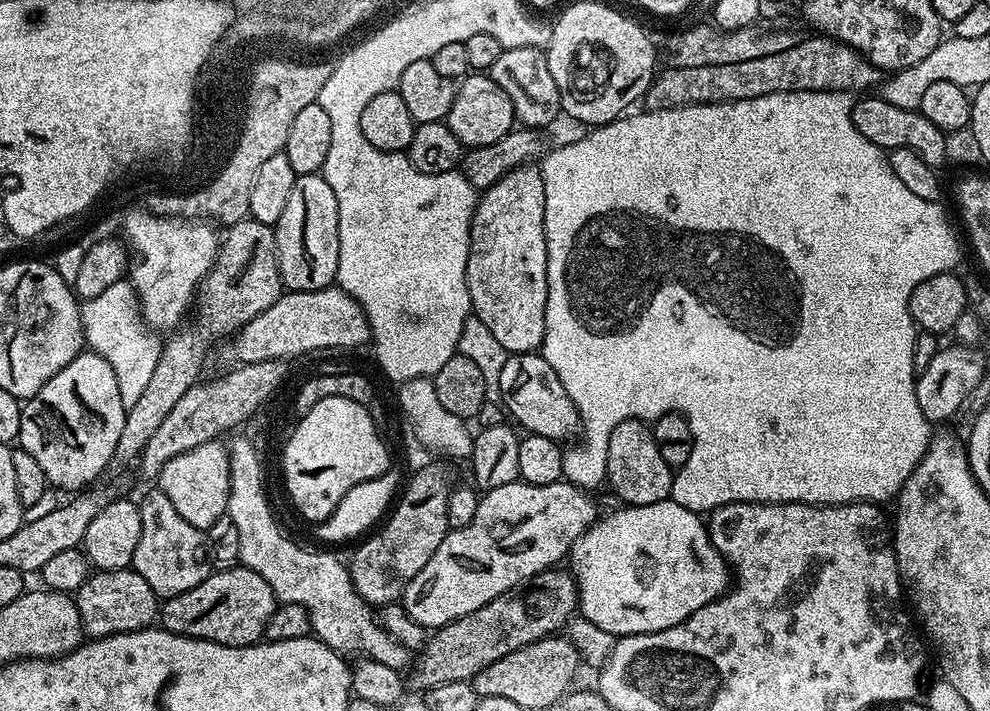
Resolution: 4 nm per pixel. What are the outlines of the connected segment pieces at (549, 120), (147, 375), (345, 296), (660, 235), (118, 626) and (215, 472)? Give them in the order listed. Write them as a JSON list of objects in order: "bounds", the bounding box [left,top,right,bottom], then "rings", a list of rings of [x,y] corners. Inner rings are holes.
[{"bounds":[490,46,561,130],"rings":[[[530,46],[505,48],[498,62],[494,62],[490,69],[490,75],[494,82],[498,82],[498,86],[502,86],[502,90],[506,90],[506,94],[510,94],[517,121],[523,127],[541,130],[540,128],[554,123],[556,119],[561,119],[558,86],[554,82],[554,74],[550,74],[550,62],[545,49]]]},{"bounds":[80,278,164,410],"rings":[[[126,278],[119,280],[98,294],[98,297],[83,301],[80,317],[87,347],[100,357],[106,358],[114,370],[122,406],[126,410],[134,407],[154,374],[164,344],[161,337],[143,323],[140,301],[131,281]]]},{"bounds":[235,286,372,364],"rings":[[[339,286],[310,290],[285,291],[274,306],[262,310],[258,318],[250,318],[246,326],[235,333],[236,356],[240,364],[253,364],[267,360],[292,362],[295,356],[307,352],[320,352],[323,348],[360,348],[372,339],[368,315],[349,292]]]},{"bounds":[539,92,960,514],"rings":[[[779,92],[778,94],[762,94],[762,98],[749,100],[725,100],[723,104],[684,104],[681,108],[653,108],[643,110],[637,116],[625,114],[609,124],[602,124],[591,129],[589,136],[581,140],[572,140],[561,148],[556,148],[544,164],[539,165],[544,183],[544,233],[546,234],[546,254],[548,255],[548,302],[546,306],[546,334],[542,345],[542,355],[550,362],[554,374],[558,374],[558,382],[566,386],[566,394],[574,402],[580,415],[582,437],[584,441],[577,446],[576,452],[564,452],[562,470],[563,479],[569,484],[585,490],[593,490],[608,479],[608,443],[610,434],[618,422],[627,420],[643,420],[654,422],[667,412],[678,412],[688,419],[688,424],[696,424],[696,436],[692,439],[692,449],[696,456],[690,458],[680,470],[684,474],[684,484],[672,484],[671,499],[686,506],[697,514],[711,513],[712,509],[723,504],[818,504],[835,506],[837,504],[859,504],[861,502],[891,501],[899,496],[906,478],[920,465],[920,459],[926,454],[928,444],[934,435],[933,425],[922,414],[916,397],[916,377],[914,366],[914,350],[918,329],[910,314],[910,294],[914,294],[914,286],[918,282],[926,282],[926,278],[934,278],[934,274],[953,271],[960,260],[960,244],[956,241],[956,232],[944,213],[943,203],[918,198],[918,194],[910,194],[910,189],[902,183],[898,174],[888,161],[888,152],[874,146],[858,130],[852,121],[853,97],[847,92]]]},{"bounds":[74,568,158,638],"rings":[[[132,568],[113,572],[93,571],[86,582],[74,594],[78,614],[82,618],[84,635],[88,638],[106,638],[114,634],[137,632],[153,627],[158,616],[158,597],[150,590],[150,582]]]},{"bounds":[158,439,230,530],"rings":[[[219,439],[206,442],[202,446],[194,446],[194,450],[186,450],[178,454],[178,458],[170,458],[166,466],[162,466],[158,477],[158,488],[170,498],[170,503],[190,526],[207,530],[218,522],[228,510],[230,498],[230,474],[228,473],[228,448],[220,445]]]}]

